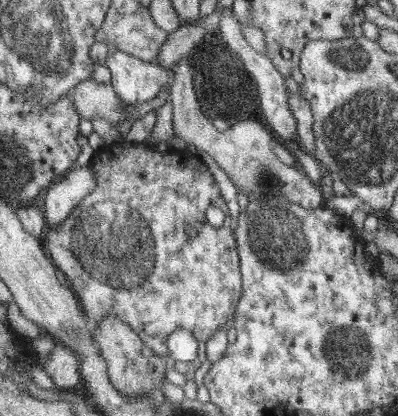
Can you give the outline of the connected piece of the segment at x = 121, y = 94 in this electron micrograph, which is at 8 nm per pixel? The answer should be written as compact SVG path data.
M120 50L108 54L106 67L112 73L114 92L127 106L142 105L156 98L162 87L171 88L176 75L173 70L160 67L154 61L146 63Z

